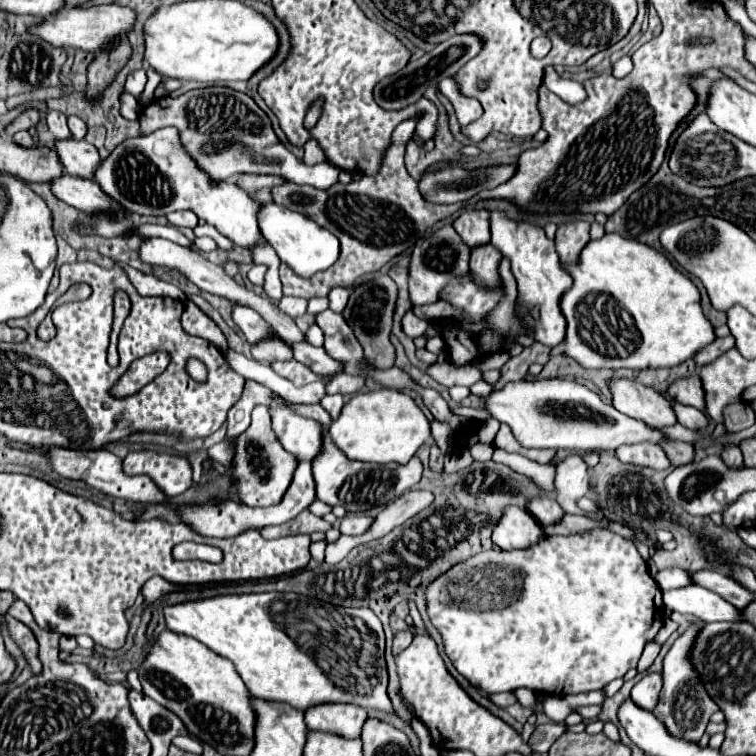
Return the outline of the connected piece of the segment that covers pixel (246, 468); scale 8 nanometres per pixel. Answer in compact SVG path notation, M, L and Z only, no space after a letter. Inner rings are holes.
M255 407L249 429L235 439L235 455L231 467L233 485L237 487L237 497L241 503L251 507L269 507L277 505L285 495L297 469L297 459L281 447L277 435L271 429L271 417L267 407Z

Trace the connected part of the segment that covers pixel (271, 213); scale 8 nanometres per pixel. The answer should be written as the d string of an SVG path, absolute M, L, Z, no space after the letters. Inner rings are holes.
M261 203L257 221L261 225L261 235L277 251L279 259L301 277L309 277L317 271L329 269L339 257L339 239L301 213L289 211L277 203Z

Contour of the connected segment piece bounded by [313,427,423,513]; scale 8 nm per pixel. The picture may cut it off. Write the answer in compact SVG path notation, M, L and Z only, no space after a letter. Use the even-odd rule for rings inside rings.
M323 427L323 435L325 435L325 451L321 451L317 459L313 459L313 479L315 479L317 499L331 507L341 505L347 509L347 513L355 513L355 511L367 511L371 507L387 505L399 495L403 495L407 489L411 489L413 485L417 485L421 479L423 465L417 457L413 457L407 465L359 463L347 459L341 451L337 451L337 447L327 435L327 427Z

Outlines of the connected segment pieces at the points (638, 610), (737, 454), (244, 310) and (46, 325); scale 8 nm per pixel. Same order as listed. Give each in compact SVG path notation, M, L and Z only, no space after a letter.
M597 529L597 531L581 531L581 535L551 535L541 539L541 543L535 543L529 549L517 549L517 551L501 551L501 549L489 549L489 551L481 551L465 561L461 561L459 565L453 565L449 571L445 571L445 575L439 575L437 579L433 579L427 585L425 591L425 605L427 605L427 615L433 623L433 627L441 633L443 637L443 651L445 655L451 659L453 667L473 685L483 689L485 693L507 693L507 691L515 691L519 687L531 689L535 693L541 695L577 695L577 693L589 693L589 691L597 691L603 689L607 683L611 683L613 679L623 677L629 669L637 667L637 661L643 653L643 647L653 641L655 633L661 629L663 625L663 601L661 601L661 589L657 587L655 579L649 575L647 563L643 561L643 557L639 555L639 551L635 549L635 545L631 541L625 541L623 537L605 531L605 529Z
M725 443L723 445L723 453L721 453L723 461L729 465L729 467L741 467L743 465L743 457L741 457L741 451L737 451L737 447L733 443Z
M235 305L233 307L233 319L241 327L241 331L245 333L245 339L251 345L257 345L265 339L281 339L277 335L277 331L273 331L273 327L265 319L261 319L261 315L257 311L253 311L249 307Z
M49 313L46 316L45 321L39 325L39 329L37 329L37 337L43 339L43 341L49 341L49 339L55 337L55 325L51 323L51 313Z

